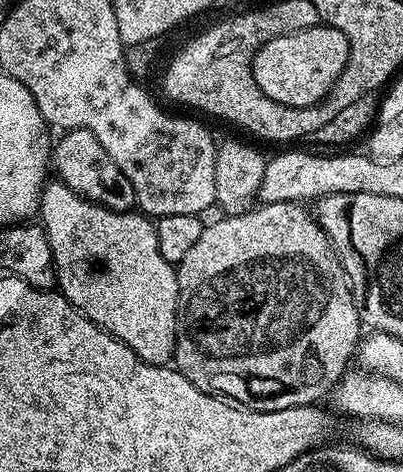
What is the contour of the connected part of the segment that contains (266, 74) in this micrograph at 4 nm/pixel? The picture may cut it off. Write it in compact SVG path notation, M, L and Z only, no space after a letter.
M319 25L268 39L254 54L250 68L256 85L260 85L272 101L280 101L280 105L311 107L329 93L347 61L348 37L344 37L340 29Z

